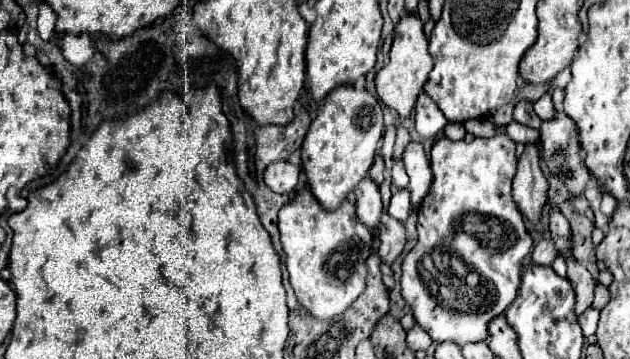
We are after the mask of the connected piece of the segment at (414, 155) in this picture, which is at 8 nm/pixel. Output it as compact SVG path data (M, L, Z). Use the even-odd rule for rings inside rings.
M410 142L406 152L404 152L404 166L410 176L410 196L412 204L420 204L422 198L428 194L430 184L432 184L432 172L430 172L430 160L422 148L420 142Z

